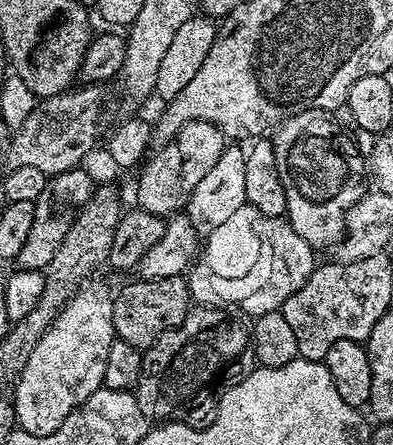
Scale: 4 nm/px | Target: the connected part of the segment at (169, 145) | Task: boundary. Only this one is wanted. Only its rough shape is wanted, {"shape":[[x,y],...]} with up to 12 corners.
{"shape":[[180,127],[141,166],[137,208],[181,214],[228,138]]}

